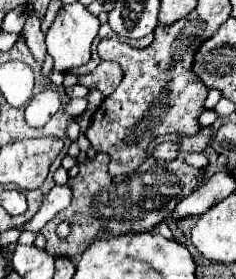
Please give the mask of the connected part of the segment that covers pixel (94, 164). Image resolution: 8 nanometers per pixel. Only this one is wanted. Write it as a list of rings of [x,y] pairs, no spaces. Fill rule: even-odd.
[[[96,152],[96,158],[86,160],[80,164],[80,172],[76,178],[70,178],[68,184],[72,188],[72,202],[68,208],[60,210],[50,222],[44,224],[40,230],[46,238],[46,252],[54,258],[66,256],[66,258],[76,258],[80,256],[98,236],[116,236],[116,234],[136,234],[136,232],[150,232],[154,230],[162,220],[166,220],[166,214],[174,210],[176,202],[186,198],[190,192],[198,188],[198,182],[204,180],[204,170],[202,168],[192,168],[180,158],[174,162],[154,162],[150,158],[148,168],[142,168],[140,172],[134,174],[124,174],[124,176],[110,176],[108,174],[108,162],[110,156],[104,152]],[[138,196],[144,196],[144,204],[136,206]],[[62,220],[72,222],[72,234],[68,238],[58,238],[56,236],[56,226]]]

